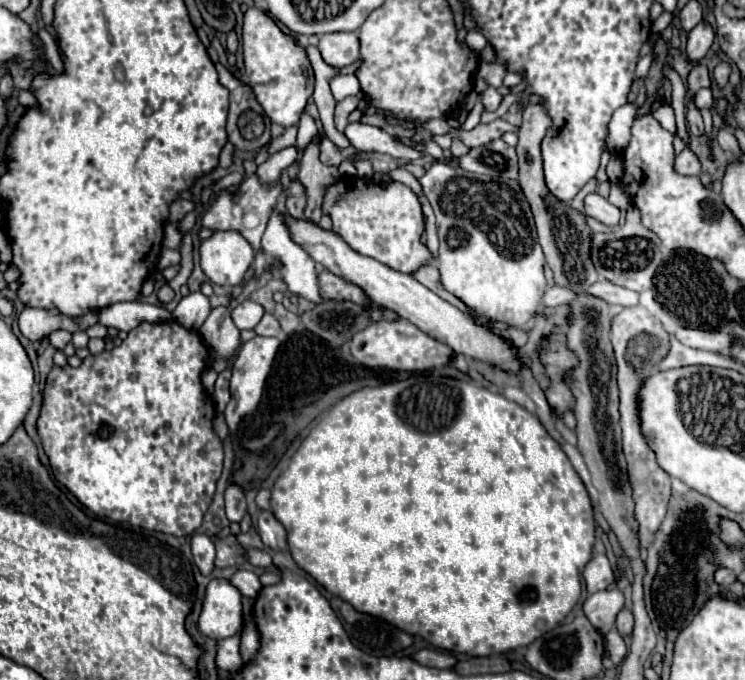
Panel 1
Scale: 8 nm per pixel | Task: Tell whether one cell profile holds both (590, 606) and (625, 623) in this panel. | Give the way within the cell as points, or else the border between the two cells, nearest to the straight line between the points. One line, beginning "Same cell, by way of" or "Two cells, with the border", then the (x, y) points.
Two cells, with the border (615, 629), (618, 614), (626, 606)

